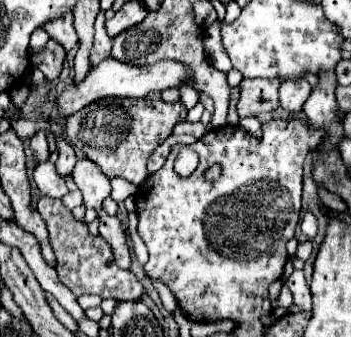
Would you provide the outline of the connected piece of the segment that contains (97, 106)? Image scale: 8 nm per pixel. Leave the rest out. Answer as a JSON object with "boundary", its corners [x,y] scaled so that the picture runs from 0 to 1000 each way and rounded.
{"boundary":[[[299,288],[254,306],[231,329],[191,347],[185,412],[214,448],[282,490],[311,525],[350,525],[385,549],[419,531],[419,472],[487,395],[499,365],[527,359],[533,323],[521,306],[470,306],[459,294],[333,294]]]}

